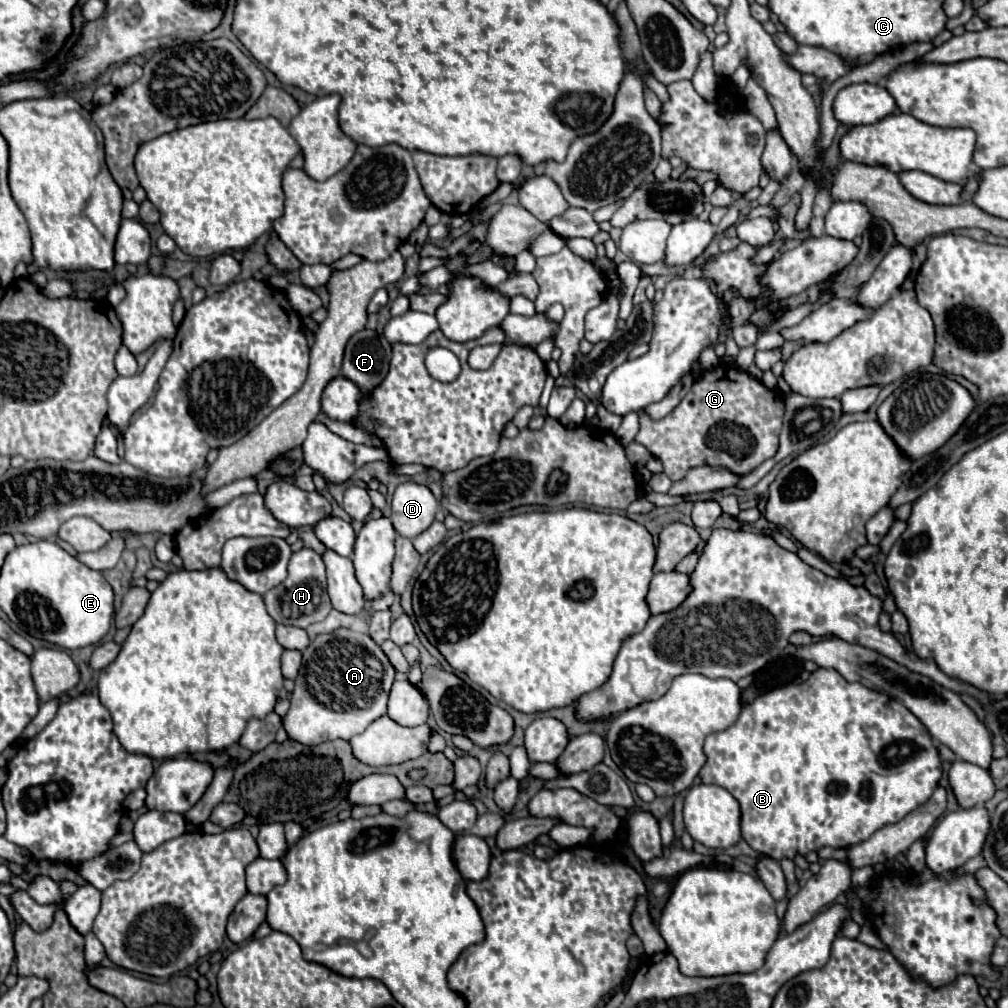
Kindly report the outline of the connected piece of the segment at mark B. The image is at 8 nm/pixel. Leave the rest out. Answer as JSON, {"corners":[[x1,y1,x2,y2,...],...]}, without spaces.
{"corners":[[816,669,804,683,798,685,786,685,774,691,768,691,760,697,756,697,750,705,746,705,734,725,730,725,726,731,712,733,706,737,704,753,708,755,706,765,700,771,702,783,708,785,720,785,724,787,732,797,738,799,742,809,742,837,744,841,754,849,760,851,776,861,788,857,794,859,794,855,806,855,808,851,818,851,820,847,850,847,860,841,866,841,874,831,884,827,886,823,896,823,902,817,906,817,910,811,920,807,930,799,934,793,934,787,938,785,942,777,942,763,938,757,938,749,928,735,928,731,922,727,922,723,906,709,902,703,876,693,864,685,850,683,838,675,834,669]]}

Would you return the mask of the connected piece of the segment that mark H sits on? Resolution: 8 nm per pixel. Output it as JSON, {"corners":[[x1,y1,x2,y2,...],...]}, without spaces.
{"corners":[[300,549,292,553,288,563,288,577,264,595,264,603,270,617,282,625,296,625,306,629,308,625,322,621,332,609,326,593,326,569,322,557,312,549]]}

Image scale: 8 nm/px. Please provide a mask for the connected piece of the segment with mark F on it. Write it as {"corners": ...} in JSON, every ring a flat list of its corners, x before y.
{"corners":[[362,329,354,333,346,345,342,377,350,379,360,393,370,399,374,387,386,377,390,357,392,349,386,337,372,329]]}

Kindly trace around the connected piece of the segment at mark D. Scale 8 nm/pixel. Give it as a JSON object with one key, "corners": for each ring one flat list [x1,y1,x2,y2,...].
{"corners":[[406,481,400,483,394,491,390,521,396,533,412,539,422,531,426,531,426,527,430,527,436,509,438,509,438,501,426,485]]}

